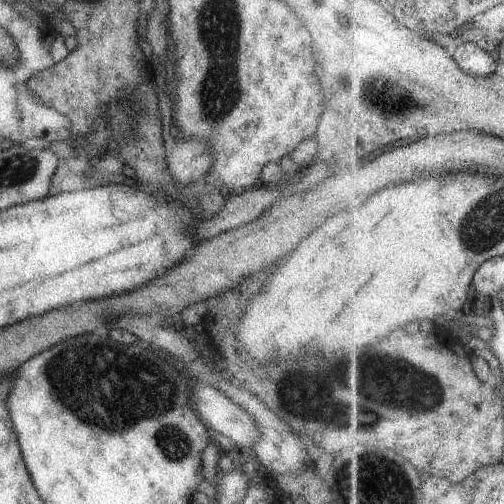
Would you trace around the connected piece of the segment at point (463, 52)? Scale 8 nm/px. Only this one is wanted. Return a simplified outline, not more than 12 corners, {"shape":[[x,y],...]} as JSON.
{"shape":[[462,40],[454,57],[468,74],[498,72],[494,56]]}

